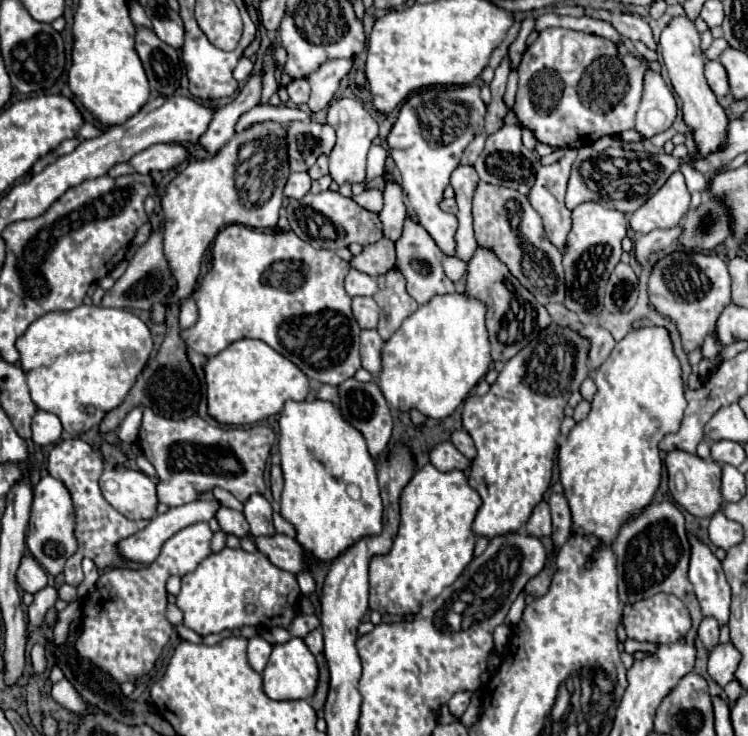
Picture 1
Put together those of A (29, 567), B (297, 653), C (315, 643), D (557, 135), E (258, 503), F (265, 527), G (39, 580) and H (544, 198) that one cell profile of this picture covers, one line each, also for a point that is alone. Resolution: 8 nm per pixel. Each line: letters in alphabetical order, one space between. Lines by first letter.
A G
B
C
D
E F
H

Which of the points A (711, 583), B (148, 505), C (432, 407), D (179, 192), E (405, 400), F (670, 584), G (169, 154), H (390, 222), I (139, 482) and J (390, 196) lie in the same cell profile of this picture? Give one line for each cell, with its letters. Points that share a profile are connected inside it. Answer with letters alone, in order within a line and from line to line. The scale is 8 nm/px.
A
B I
C E
D
F
G
H J

